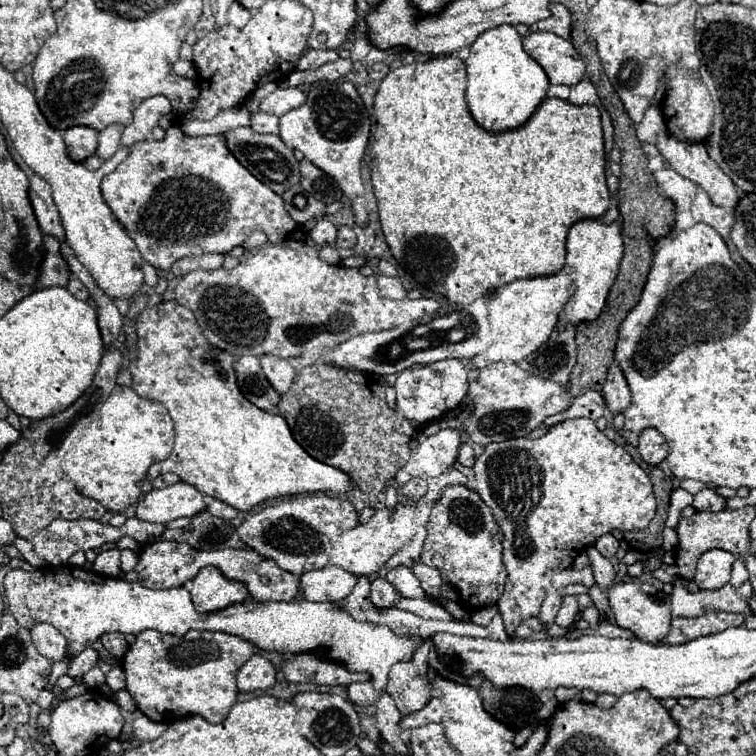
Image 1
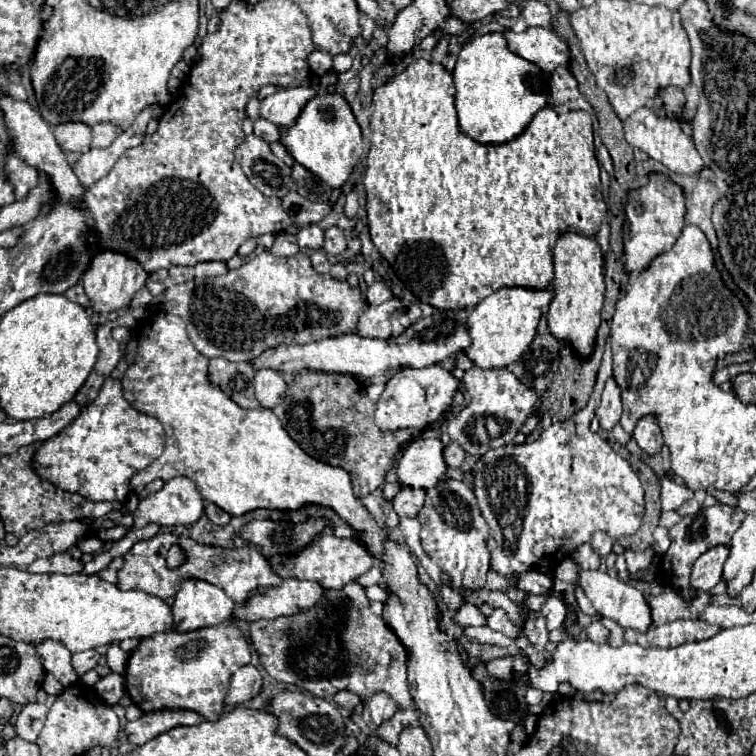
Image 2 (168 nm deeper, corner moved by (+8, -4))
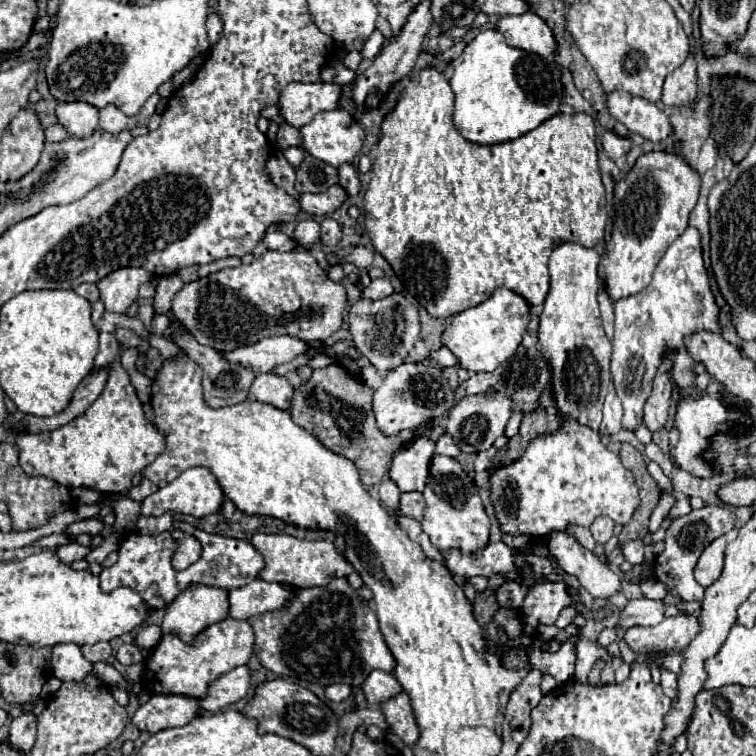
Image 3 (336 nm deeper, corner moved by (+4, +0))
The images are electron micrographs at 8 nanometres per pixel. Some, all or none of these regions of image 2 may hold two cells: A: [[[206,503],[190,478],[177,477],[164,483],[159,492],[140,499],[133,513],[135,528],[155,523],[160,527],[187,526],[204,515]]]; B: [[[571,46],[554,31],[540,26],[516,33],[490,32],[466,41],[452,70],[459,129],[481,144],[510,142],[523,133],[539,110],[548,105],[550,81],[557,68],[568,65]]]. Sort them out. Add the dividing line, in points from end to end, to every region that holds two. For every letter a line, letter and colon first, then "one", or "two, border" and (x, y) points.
A: one
B: two, border (503, 34), (506, 45), (511, 51), (534, 63), (549, 77)

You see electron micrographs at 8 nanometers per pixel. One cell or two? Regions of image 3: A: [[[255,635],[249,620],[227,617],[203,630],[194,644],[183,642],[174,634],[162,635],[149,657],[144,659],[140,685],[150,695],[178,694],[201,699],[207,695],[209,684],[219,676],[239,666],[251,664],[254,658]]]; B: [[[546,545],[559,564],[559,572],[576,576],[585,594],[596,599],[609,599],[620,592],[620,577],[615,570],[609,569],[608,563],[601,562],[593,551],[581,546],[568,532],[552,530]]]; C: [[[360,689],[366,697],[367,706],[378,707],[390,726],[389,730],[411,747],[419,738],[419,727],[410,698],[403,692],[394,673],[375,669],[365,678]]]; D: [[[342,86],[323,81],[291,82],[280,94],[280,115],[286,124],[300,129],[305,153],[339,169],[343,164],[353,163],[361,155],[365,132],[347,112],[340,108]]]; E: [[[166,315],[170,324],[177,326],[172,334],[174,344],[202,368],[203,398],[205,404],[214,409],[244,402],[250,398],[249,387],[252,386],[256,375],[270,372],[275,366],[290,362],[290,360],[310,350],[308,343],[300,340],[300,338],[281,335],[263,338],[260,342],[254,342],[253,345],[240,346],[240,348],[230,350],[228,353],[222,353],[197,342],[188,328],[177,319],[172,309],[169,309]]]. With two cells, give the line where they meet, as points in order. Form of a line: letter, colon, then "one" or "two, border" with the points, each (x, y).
A: one
B: one
C: two, border (402, 692), (392, 695), (377, 706)
D: two, border (339, 108), (318, 111), (299, 128)
E: two, border (221, 352), (220, 355), (223, 358), (247, 367), (255, 375)

